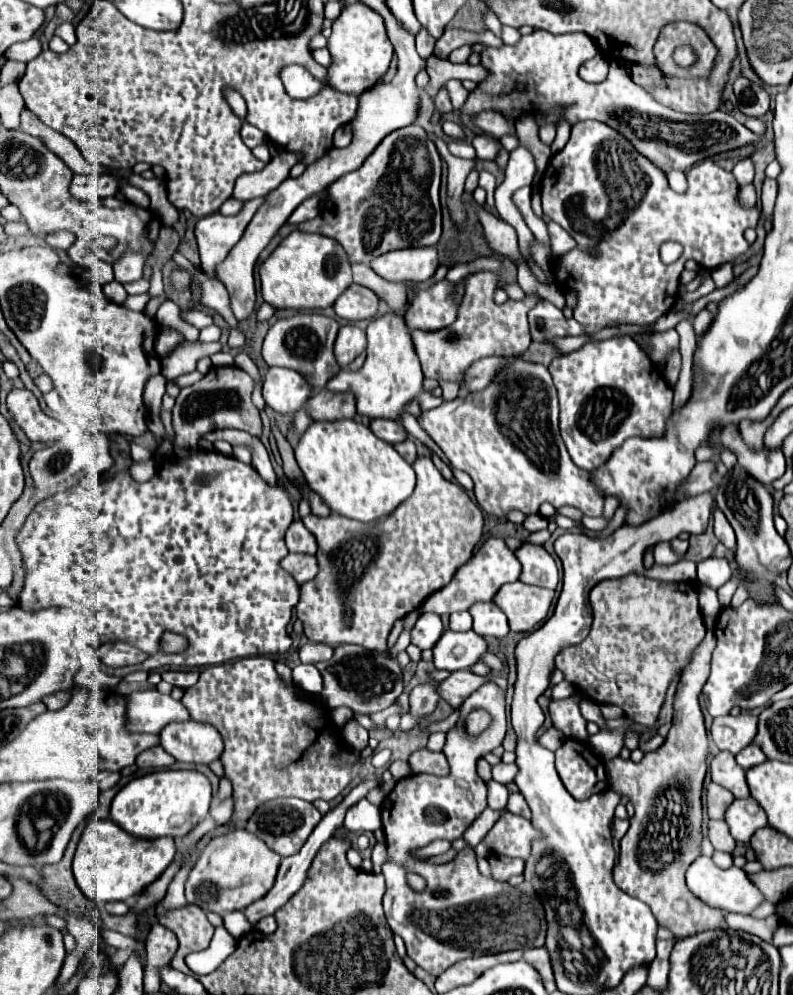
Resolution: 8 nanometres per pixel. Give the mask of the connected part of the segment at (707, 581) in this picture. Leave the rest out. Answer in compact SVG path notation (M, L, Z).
M707 558L697 564L697 580L713 590L731 578L731 568L725 558Z

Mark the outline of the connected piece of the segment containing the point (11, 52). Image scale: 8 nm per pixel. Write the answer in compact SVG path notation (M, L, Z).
M37 38L25 40L25 42L17 42L13 46L9 46L9 50L5 52L5 56L9 60L19 60L19 62L29 62L33 60L37 54L41 52L41 44Z

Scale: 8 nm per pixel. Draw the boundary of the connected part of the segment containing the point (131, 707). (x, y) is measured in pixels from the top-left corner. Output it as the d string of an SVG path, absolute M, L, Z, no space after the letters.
M137 690L127 694L127 730L135 734L159 734L169 722L187 720L185 706L157 690Z

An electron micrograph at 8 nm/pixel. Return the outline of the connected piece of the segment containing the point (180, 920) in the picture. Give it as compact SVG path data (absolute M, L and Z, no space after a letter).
M193 904L183 910L169 912L165 918L159 918L159 922L173 930L179 938L179 950L171 960L171 966L181 972L191 972L185 964L185 956L205 950L209 946L213 936L213 924L207 920L205 912Z

